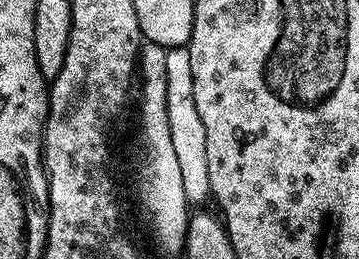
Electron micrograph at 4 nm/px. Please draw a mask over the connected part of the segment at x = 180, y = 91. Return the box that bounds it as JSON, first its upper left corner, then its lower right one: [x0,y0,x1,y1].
[166,46,211,205]

